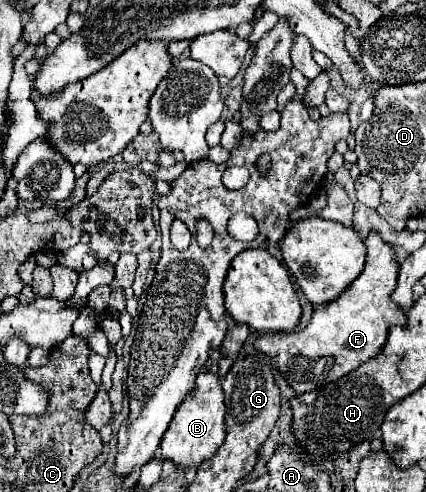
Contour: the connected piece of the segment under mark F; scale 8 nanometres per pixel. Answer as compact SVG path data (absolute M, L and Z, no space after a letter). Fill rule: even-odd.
M375 230L369 232L367 260L361 276L351 284L345 294L325 306L317 306L311 322L301 332L275 332L263 334L255 340L257 350L275 358L281 376L293 386L297 394L305 394L321 388L323 384L335 382L345 374L359 368L359 364L379 354L387 342L391 326L405 326L407 316L391 300L397 288L399 262L397 254Z

